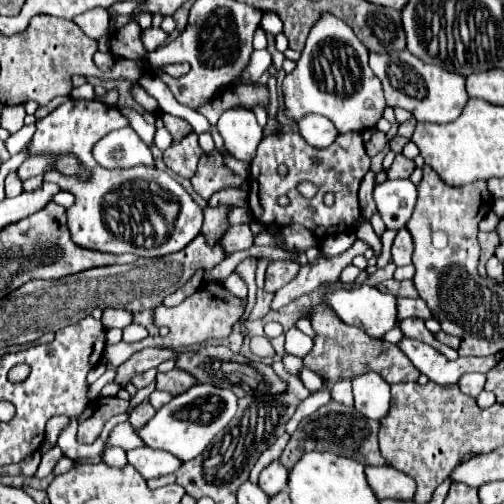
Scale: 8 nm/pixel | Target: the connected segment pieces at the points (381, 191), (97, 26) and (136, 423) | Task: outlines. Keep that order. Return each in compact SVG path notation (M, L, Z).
M386 180L374 188L374 200L386 228L400 230L414 212L418 190L412 180Z
M100 6L80 14L80 18L74 18L74 22L84 30L84 34L88 34L88 38L100 38L110 32L110 16L106 8Z
M138 404L130 410L130 418L128 422L132 424L134 430L140 430L144 426L144 422L148 422L152 416L156 414L156 410L150 404Z

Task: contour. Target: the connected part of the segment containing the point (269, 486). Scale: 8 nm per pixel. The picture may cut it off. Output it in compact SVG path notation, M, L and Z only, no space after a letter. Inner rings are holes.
M272 462L270 466L266 466L260 474L260 482L258 486L268 494L268 496L276 496L280 490L286 488L288 482L288 470L280 464L280 462Z

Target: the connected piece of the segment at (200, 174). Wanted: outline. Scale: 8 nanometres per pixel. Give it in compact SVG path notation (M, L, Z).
M204 154L198 162L198 170L196 174L192 176L192 186L194 190L204 198L208 200L214 192L218 192L220 188L226 188L226 186L240 186L242 184L242 178L234 176L224 164L222 164L222 156L220 154Z

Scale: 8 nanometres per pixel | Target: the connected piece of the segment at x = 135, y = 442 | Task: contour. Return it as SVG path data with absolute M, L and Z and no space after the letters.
M124 422L124 424L118 424L118 426L114 428L114 432L112 432L106 448L108 448L108 446L120 446L120 448L124 448L124 450L130 450L130 448L146 446L146 444L144 444L142 438L128 426L128 422Z

